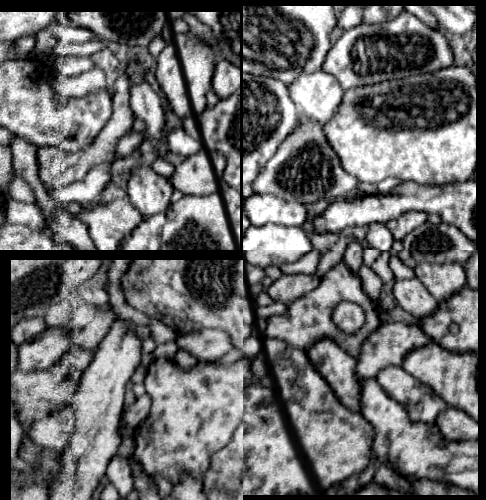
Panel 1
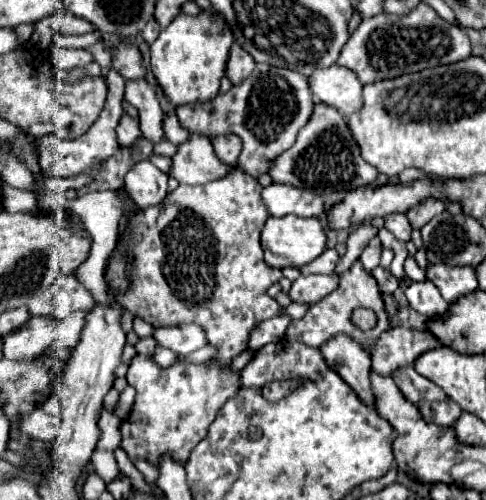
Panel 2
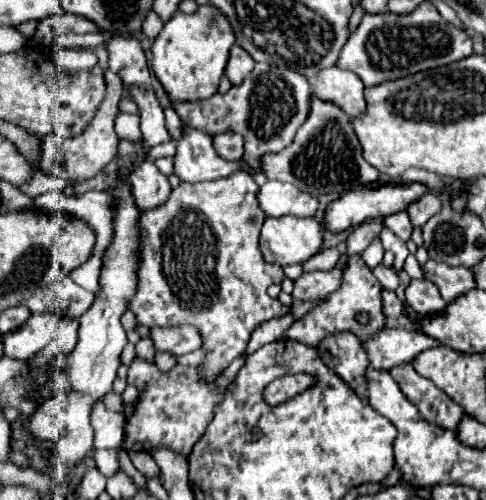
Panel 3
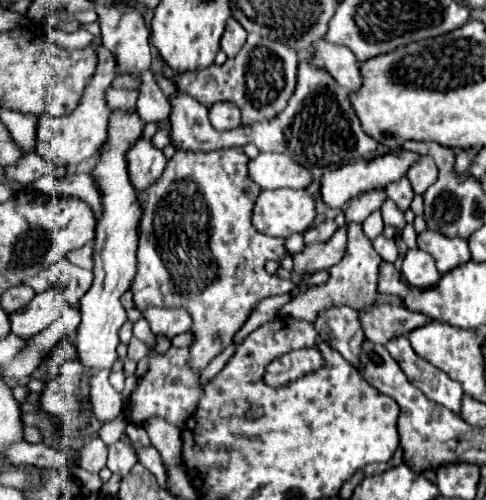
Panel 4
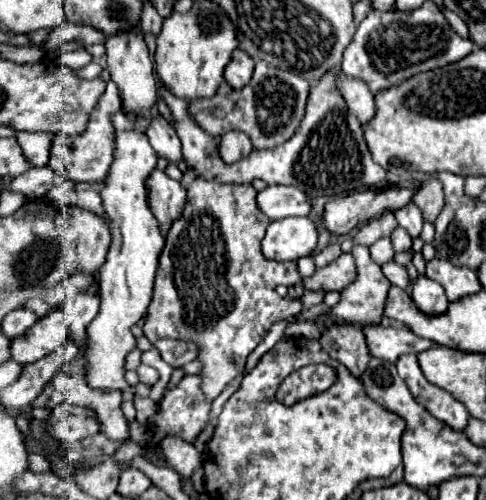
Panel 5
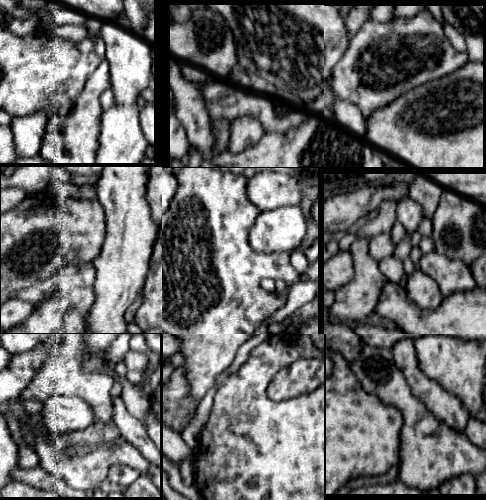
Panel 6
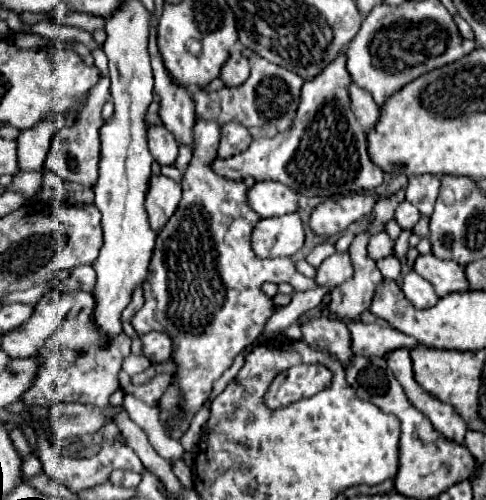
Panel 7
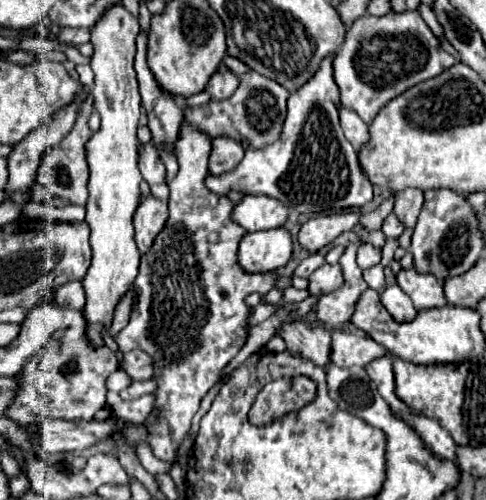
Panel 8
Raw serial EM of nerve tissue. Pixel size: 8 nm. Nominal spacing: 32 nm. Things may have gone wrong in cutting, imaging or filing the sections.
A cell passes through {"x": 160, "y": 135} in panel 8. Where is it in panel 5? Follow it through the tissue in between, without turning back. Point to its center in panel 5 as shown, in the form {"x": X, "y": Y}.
{"x": 329, "y": 156}

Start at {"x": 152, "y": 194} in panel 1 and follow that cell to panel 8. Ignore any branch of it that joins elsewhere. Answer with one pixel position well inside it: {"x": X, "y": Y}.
{"x": 149, "y": 220}

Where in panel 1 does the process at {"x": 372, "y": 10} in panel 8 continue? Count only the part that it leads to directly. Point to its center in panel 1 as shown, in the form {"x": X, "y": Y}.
{"x": 352, "y": 16}

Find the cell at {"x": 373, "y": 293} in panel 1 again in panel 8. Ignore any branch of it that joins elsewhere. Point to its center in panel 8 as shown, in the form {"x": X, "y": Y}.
{"x": 375, "y": 276}

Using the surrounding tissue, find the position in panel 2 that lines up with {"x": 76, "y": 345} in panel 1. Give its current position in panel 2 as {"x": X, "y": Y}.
{"x": 58, "y": 338}

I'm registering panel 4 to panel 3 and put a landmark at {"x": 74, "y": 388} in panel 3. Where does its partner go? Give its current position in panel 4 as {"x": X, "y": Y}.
{"x": 79, "y": 365}

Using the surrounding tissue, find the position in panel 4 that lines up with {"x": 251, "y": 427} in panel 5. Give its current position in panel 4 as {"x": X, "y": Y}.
{"x": 235, "y": 407}

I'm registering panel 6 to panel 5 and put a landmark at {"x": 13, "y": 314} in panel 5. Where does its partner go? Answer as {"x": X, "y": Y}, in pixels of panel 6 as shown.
{"x": 9, "y": 304}

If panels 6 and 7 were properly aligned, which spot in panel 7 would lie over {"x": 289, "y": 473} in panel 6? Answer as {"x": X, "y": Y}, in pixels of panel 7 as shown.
{"x": 287, "y": 479}

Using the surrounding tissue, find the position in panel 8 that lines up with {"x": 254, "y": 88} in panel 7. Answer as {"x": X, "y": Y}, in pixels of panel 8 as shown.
{"x": 242, "y": 101}

